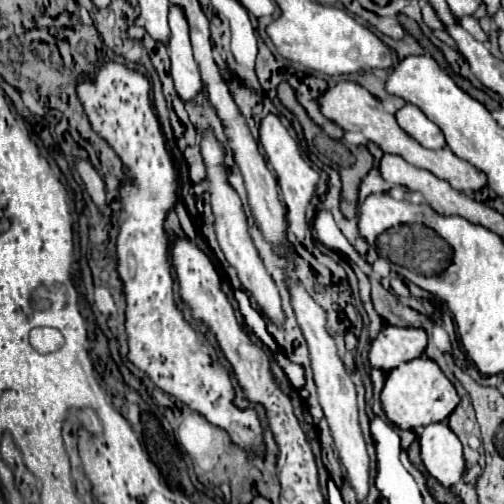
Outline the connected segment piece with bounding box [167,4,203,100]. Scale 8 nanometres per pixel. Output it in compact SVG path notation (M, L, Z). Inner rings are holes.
M171 4L169 8L169 58L171 58L171 76L175 82L175 90L183 100L191 100L197 92L201 92L201 76L199 66L191 52L189 42L189 24L183 16L183 8Z

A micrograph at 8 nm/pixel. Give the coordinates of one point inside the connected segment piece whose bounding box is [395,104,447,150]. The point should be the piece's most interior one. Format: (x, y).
(411, 119)

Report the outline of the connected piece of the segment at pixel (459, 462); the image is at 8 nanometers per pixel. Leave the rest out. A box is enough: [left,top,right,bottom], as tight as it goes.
[421,422,465,488]

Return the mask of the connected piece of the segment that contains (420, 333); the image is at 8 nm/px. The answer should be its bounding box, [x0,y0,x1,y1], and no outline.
[369,326,427,372]

